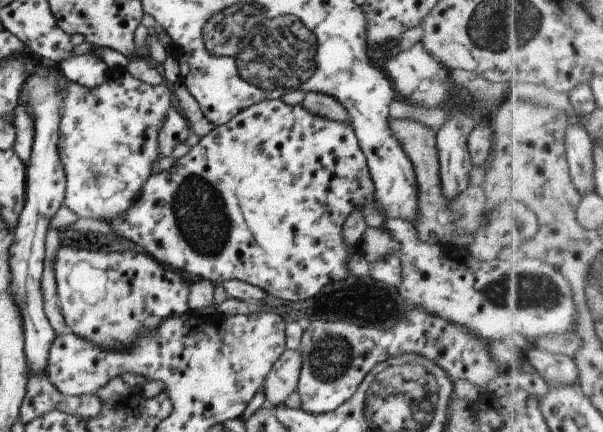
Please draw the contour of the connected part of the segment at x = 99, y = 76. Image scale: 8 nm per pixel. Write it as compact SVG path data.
M89 51L83 55L62 59L58 62L57 69L69 81L81 84L91 90L104 80L108 67L96 52Z

